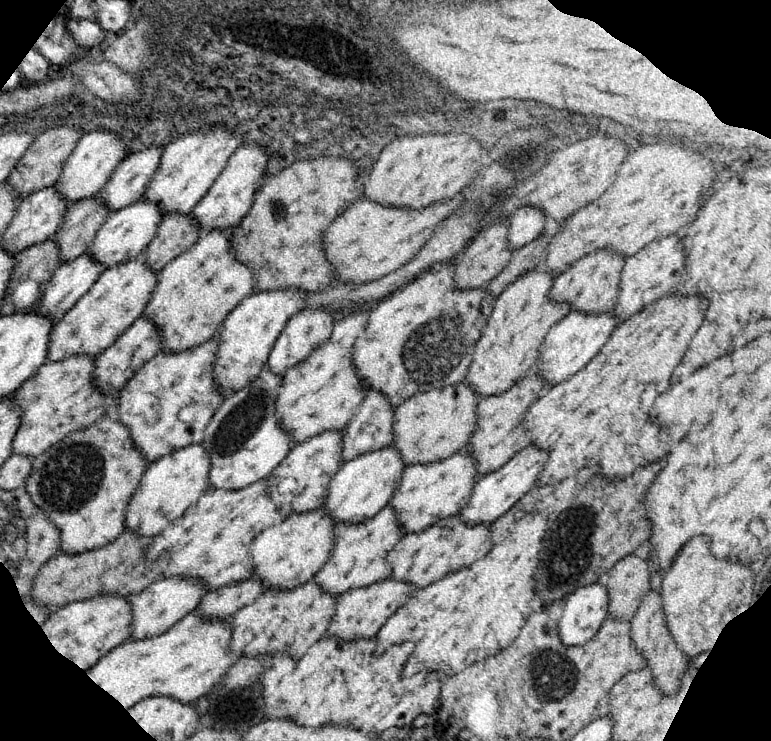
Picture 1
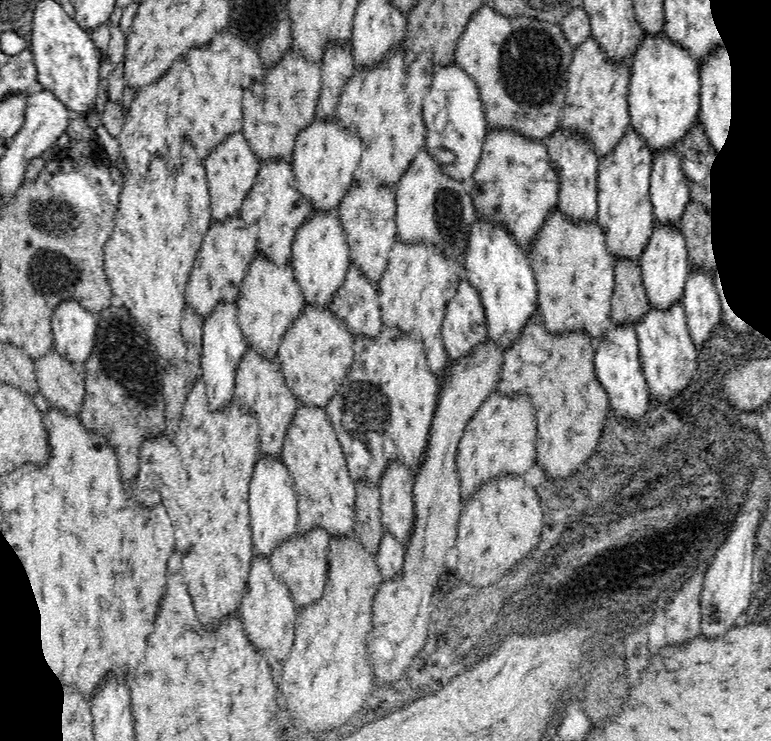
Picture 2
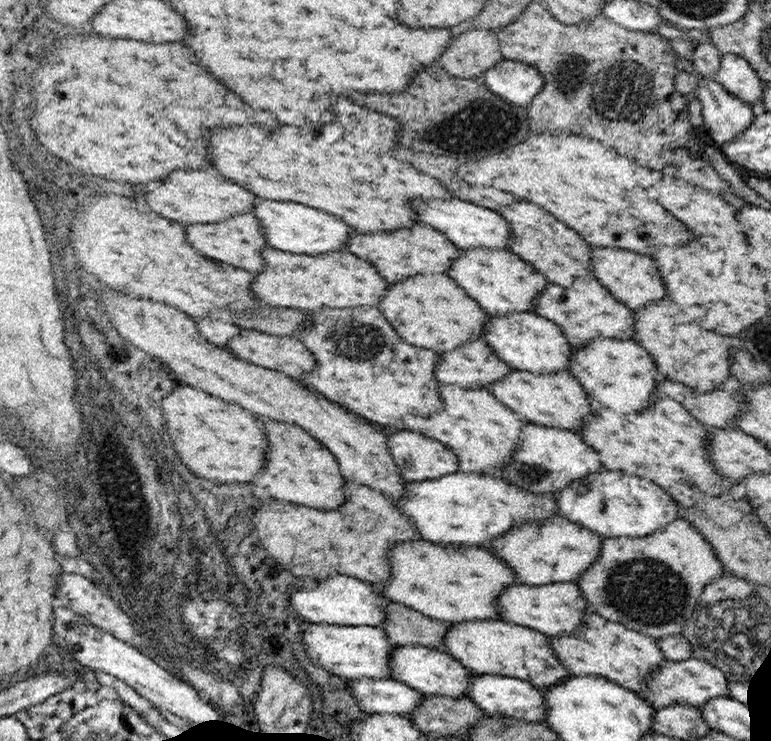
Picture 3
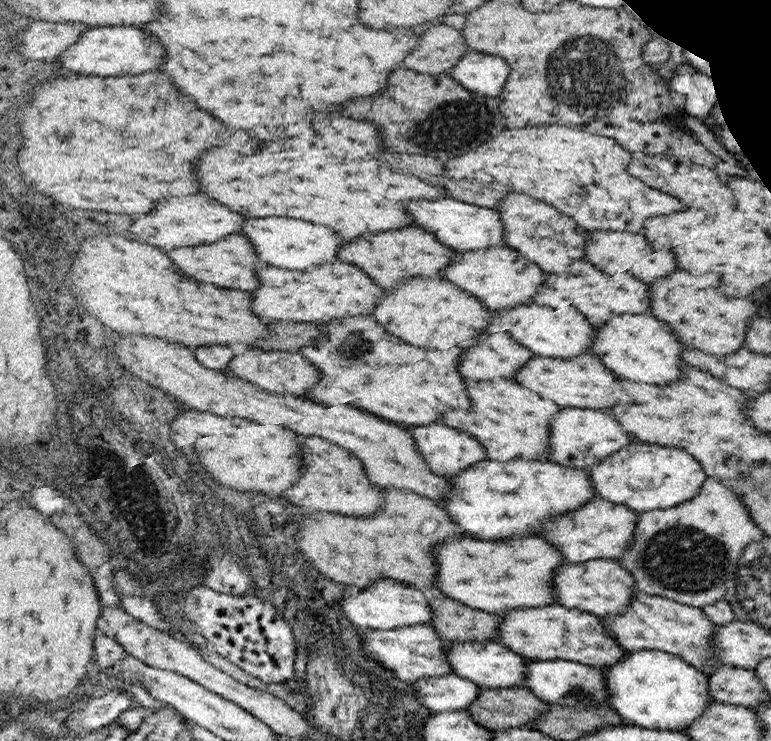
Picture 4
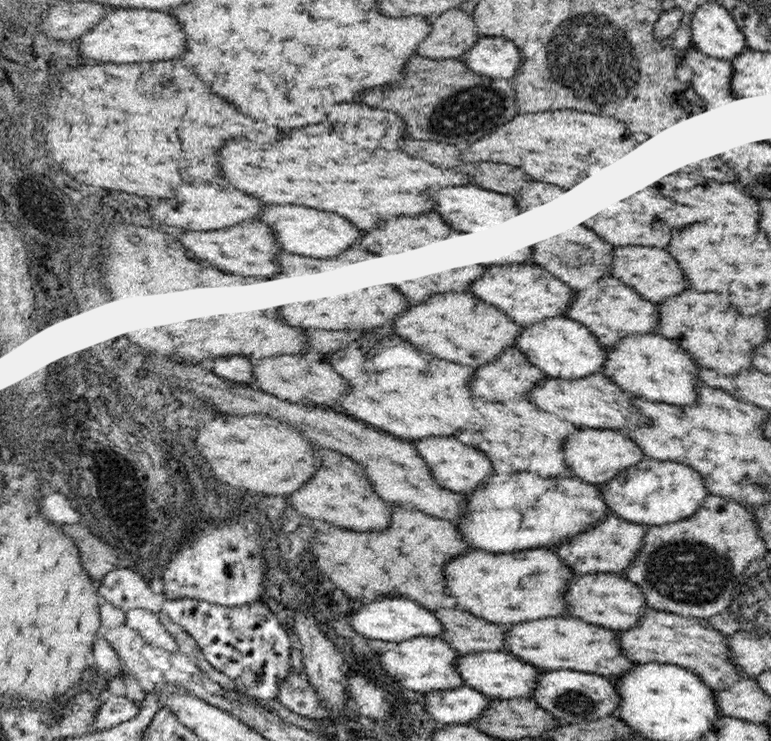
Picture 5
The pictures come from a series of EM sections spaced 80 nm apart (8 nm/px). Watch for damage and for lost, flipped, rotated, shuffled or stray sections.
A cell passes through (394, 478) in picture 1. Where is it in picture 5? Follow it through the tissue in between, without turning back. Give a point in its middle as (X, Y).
(562, 348)

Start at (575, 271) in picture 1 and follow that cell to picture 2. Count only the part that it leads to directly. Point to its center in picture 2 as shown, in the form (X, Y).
(301, 561)

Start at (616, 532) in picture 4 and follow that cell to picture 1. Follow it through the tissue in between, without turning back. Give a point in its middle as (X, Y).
(167, 404)

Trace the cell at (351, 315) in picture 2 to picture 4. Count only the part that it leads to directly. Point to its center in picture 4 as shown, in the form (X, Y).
(500, 356)

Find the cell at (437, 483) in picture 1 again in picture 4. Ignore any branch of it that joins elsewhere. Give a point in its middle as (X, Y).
(499, 276)

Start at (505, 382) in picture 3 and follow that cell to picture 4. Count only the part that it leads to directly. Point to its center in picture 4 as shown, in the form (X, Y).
(581, 381)

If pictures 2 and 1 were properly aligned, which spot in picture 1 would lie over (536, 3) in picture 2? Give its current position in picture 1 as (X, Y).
(19, 523)

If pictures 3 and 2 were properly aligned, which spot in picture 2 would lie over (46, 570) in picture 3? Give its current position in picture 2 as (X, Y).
(668, 645)

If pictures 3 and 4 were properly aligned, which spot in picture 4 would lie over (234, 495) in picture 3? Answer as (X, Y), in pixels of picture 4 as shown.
(256, 508)

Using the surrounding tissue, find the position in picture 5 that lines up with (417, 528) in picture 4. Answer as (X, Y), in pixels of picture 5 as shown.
(412, 539)

